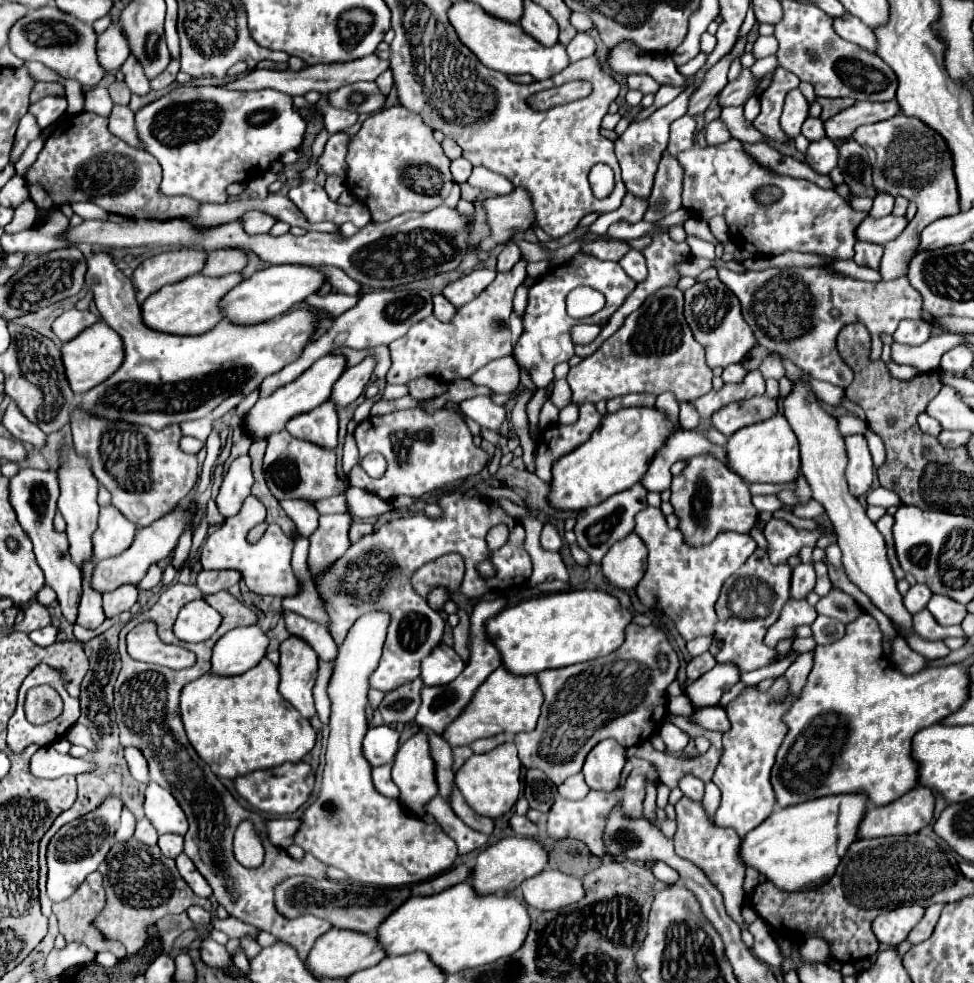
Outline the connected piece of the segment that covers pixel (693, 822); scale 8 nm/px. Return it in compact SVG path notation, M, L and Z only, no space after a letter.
M683 797L677 805L677 833L675 833L675 853L691 863L695 863L699 869L703 869L709 877L709 881L723 893L725 899L725 907L727 913L739 923L743 925L743 917L741 917L741 903L745 897L743 891L743 877L745 877L745 863L741 859L741 839L737 837L737 833L733 833L733 829L721 829L717 825L713 825L709 821L709 817L705 817L703 805L695 803L687 797Z

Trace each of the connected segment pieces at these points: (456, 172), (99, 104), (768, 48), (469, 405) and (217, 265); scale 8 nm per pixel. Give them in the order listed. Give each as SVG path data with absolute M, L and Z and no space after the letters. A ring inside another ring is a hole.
M459 157L459 159L451 161L451 173L453 173L453 177L455 177L457 183L467 181L467 177L471 175L471 169L473 169L473 165L465 157Z
M93 87L87 91L87 101L85 101L85 109L87 111L95 111L103 117L109 117L111 109L113 109L113 101L107 93L107 89L103 87Z
M759 37L753 45L753 55L755 59L763 59L769 55L775 55L777 49L779 49L779 43L775 37Z
M473 397L473 399L465 399L459 403L461 411L471 417L473 421L477 421L481 427L489 427L493 431L501 429L503 419L507 417L507 409L493 405L489 397ZM495 421L495 423L493 423Z
M233 247L233 249L213 249L209 251L205 269L201 271L207 277L221 277L227 273L241 271L247 265L247 251Z

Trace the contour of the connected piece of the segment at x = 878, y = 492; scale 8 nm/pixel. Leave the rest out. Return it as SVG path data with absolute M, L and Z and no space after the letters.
M877 487L877 489L873 489L869 495L867 495L867 505L879 505L879 507L891 507L891 505L901 505L901 501L899 501L899 497L897 497L897 493L893 493L893 491L889 491L889 489L885 489L885 487Z

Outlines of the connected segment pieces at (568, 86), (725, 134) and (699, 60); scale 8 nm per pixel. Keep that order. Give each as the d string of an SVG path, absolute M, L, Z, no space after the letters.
M571 81L571 83L565 83L561 87L553 87L553 89L547 89L547 91L539 91L539 93L533 93L527 103L537 111L545 111L545 109L551 109L555 105L563 105L563 103L571 103L575 99L583 99L591 93L591 83L587 81Z
M713 119L707 125L707 145L719 145L719 143L725 143L729 139L731 139L729 129L725 127L725 123L721 119Z
M699 53L697 57L693 57L689 63L685 63L685 65L681 65L679 67L679 73L685 73L685 75L695 75L703 65L705 65L705 61L707 61L707 55L705 53Z

